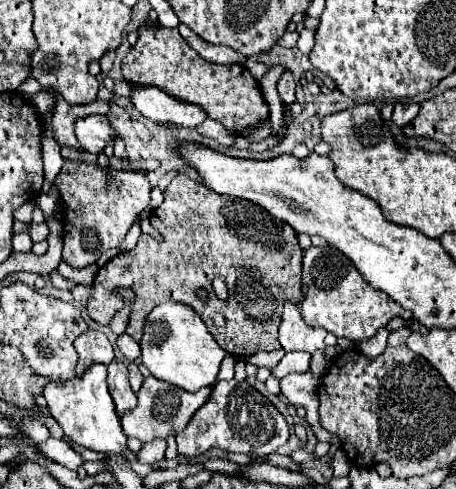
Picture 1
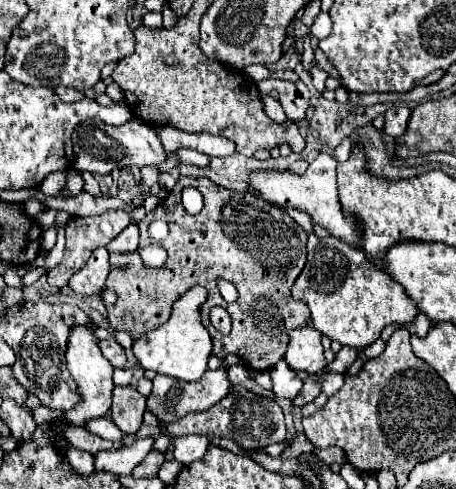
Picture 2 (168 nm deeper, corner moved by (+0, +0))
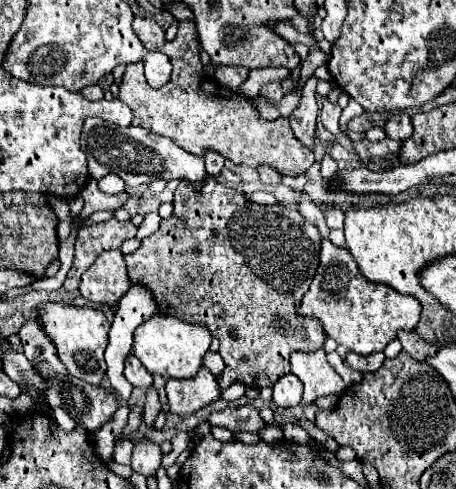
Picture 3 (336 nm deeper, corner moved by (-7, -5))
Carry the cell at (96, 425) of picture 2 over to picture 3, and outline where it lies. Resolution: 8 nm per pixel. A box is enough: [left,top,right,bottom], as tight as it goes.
[52,409,78,431]

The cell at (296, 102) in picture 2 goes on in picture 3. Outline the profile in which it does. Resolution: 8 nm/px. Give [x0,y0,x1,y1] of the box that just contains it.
[290,77,318,147]

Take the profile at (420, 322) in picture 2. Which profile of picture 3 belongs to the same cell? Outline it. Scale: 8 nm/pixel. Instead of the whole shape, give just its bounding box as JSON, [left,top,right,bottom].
[398,331,436,361]

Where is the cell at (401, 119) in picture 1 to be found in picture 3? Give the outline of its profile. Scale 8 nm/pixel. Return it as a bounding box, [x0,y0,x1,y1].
[384,113,412,141]

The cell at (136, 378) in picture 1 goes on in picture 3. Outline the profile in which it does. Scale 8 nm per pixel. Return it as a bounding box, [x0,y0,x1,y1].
[144,387,162,425]

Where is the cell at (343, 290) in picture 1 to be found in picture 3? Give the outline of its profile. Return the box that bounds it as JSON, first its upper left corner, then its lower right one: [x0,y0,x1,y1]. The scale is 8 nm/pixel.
[296,239,422,355]

